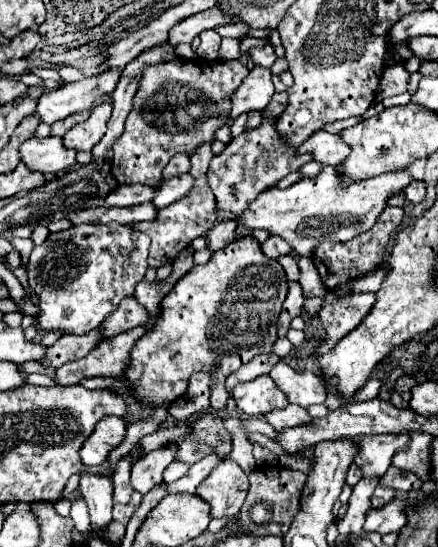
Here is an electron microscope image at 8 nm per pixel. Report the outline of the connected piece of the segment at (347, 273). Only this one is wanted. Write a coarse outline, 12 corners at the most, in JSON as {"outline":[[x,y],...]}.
{"outline":[[386,208],[376,228],[324,240],[312,260],[328,290],[354,280],[388,254],[404,208]]}

